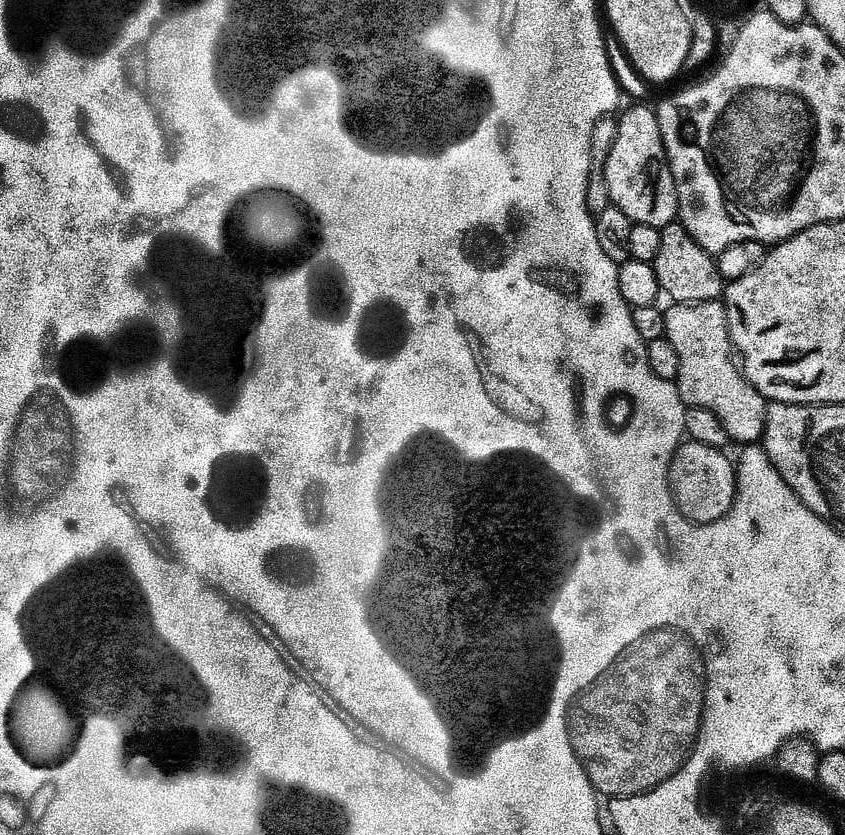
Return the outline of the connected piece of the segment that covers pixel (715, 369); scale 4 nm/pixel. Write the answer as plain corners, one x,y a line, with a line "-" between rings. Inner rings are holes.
720,300
697,304
676,302
665,311
667,340
678,350
678,374
674,381
685,405
705,408
726,426
729,441
752,444
763,441
769,401
744,375
741,365
732,361
734,349
728,332
728,310

